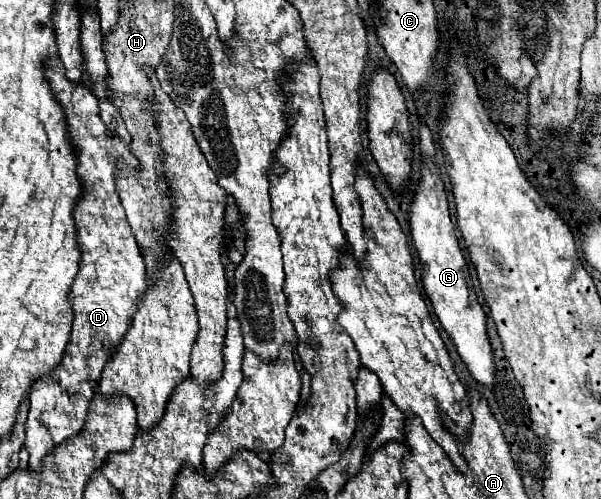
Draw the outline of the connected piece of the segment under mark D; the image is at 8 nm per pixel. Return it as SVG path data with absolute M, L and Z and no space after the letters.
M61 61L49 69L49 83L53 85L53 93L57 93L61 105L65 105L65 115L69 117L69 127L73 129L73 145L77 145L79 153L77 173L85 185L85 193L73 215L77 223L77 241L81 245L81 269L71 289L77 317L73 321L69 353L65 355L65 365L61 365L57 373L45 377L45 381L41 381L43 385L37 385L37 389L29 393L31 407L25 421L25 449L29 451L29 469L33 471L43 469L43 457L49 451L65 439L81 433L95 389L101 381L101 373L111 361L113 351L117 351L117 345L121 345L131 327L133 315L147 293L143 257L137 249L135 235L127 223L115 187L117 163L123 161L137 169L137 157L131 153L129 145L109 137L103 121L99 119L97 97L85 85L71 83L65 77Z

